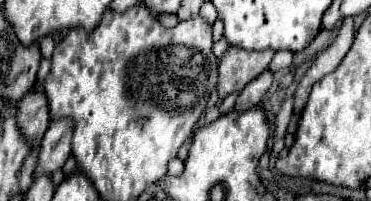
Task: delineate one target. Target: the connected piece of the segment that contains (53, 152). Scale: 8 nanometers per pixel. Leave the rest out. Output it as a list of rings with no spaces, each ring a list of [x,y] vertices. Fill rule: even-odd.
[[[68,118],[50,122],[42,148],[38,154],[38,164],[34,174],[52,174],[54,170],[60,170],[70,156],[70,142],[72,142],[72,122]]]

